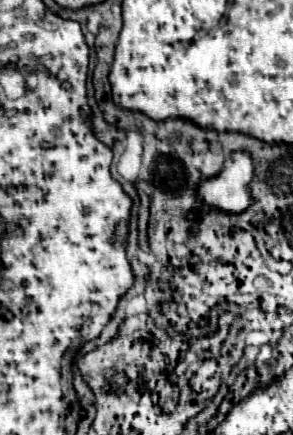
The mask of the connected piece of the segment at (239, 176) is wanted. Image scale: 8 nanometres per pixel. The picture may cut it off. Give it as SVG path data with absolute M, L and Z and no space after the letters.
M240 150L226 158L222 174L212 182L198 188L198 200L226 212L242 212L250 206L248 182L254 176L252 158L248 152Z

